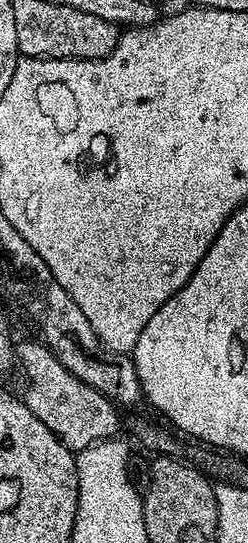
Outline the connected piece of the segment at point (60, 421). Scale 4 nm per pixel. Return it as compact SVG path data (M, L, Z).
M42 342L22 344L19 348L17 345L16 356L22 359L22 364L26 367L26 376L30 379L30 385L24 393L27 406L71 452L77 454L102 440L109 440L119 435L119 409L114 401L85 384L80 378L73 376L46 344Z

